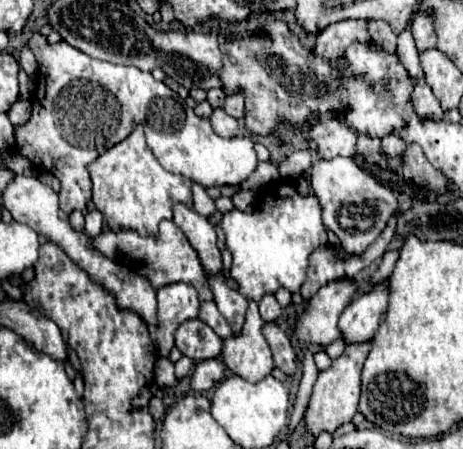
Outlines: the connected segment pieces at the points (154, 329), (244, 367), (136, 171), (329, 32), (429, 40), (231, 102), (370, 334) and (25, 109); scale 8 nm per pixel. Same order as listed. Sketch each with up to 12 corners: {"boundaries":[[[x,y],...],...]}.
{"boundaries":[[[192,285],[156,289],[158,325],[146,325],[160,357],[180,323],[198,315]],[[258,303],[242,331],[222,341],[222,363],[246,381],[274,367]],[[142,125],[92,161],[114,231],[156,235],[192,181],[166,171]],[[366,21],[320,31],[314,53],[336,63],[354,41],[370,41]],[[418,13],[412,23],[416,49],[436,47],[432,19]],[[242,93],[226,97],[224,111],[234,119],[242,119],[244,97]],[[388,281],[360,295],[338,321],[348,345],[374,341]],[[18,99],[8,111],[14,125],[24,125],[32,111],[30,101]]]}

